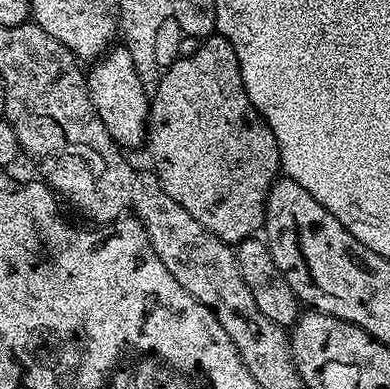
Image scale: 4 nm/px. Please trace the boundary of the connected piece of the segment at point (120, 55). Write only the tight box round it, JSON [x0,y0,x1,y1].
[86,45,150,149]

